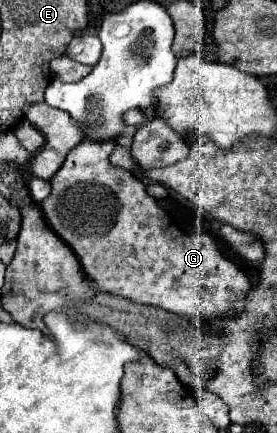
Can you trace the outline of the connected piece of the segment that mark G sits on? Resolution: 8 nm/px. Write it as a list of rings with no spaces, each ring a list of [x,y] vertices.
[[[84,138],[74,150],[70,150],[62,168],[54,174],[50,196],[40,202],[50,228],[74,250],[82,270],[90,280],[98,284],[100,292],[128,298],[138,304],[164,308],[172,314],[192,318],[216,318],[232,316],[244,308],[244,298],[250,290],[246,274],[228,258],[222,256],[218,244],[207,233],[188,234],[173,223],[158,202],[146,192],[146,184],[132,176],[128,170],[116,168],[110,162],[116,142],[96,142]]]

